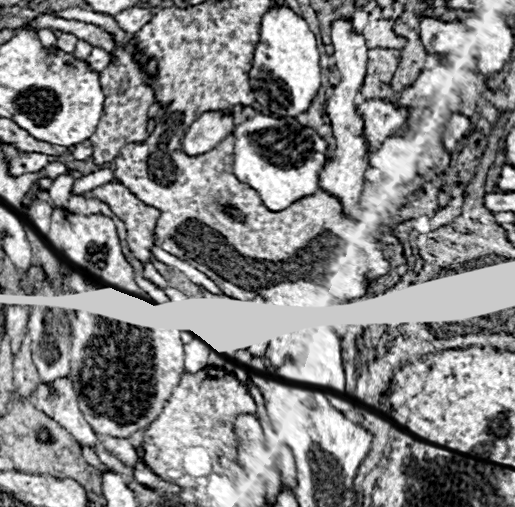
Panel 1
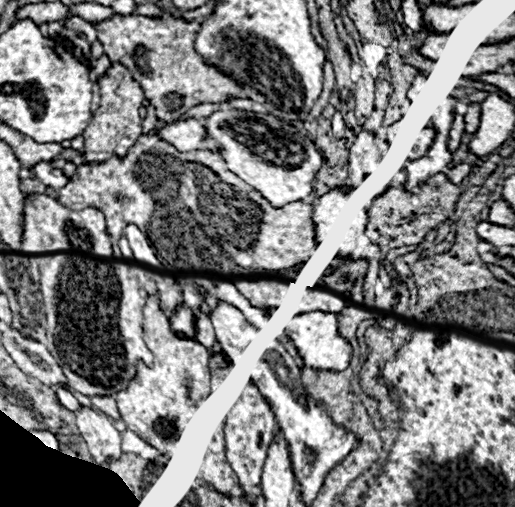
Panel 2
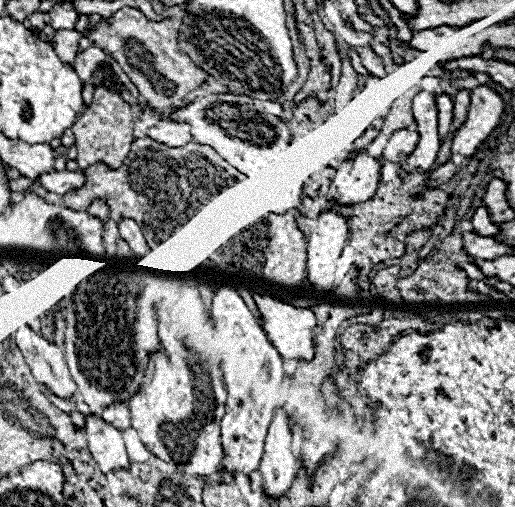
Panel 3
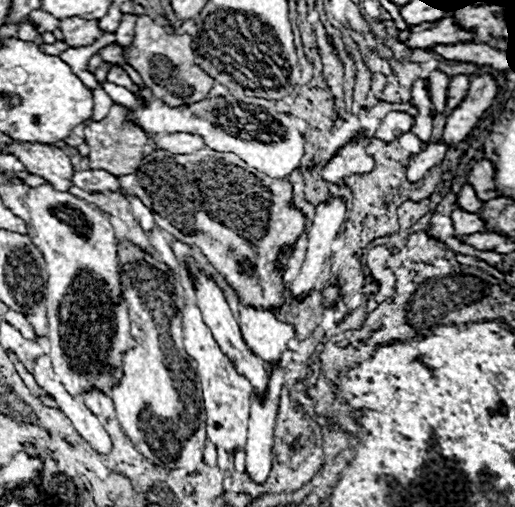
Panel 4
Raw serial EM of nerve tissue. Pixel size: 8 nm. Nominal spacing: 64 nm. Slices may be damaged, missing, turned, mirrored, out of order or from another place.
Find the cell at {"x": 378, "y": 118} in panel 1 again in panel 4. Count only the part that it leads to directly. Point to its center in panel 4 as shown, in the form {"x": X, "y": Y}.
{"x": 353, "y": 158}

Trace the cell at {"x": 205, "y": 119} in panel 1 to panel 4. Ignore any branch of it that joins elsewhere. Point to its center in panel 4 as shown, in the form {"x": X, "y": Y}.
{"x": 176, "y": 143}

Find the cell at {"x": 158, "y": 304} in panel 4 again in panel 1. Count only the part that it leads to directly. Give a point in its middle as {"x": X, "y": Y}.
{"x": 193, "y": 437}

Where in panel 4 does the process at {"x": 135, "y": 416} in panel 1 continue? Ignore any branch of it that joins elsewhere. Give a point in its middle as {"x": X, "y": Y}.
{"x": 87, "y": 319}

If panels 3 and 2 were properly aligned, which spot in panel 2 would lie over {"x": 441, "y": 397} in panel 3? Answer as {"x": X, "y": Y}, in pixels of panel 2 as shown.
{"x": 456, "y": 393}

